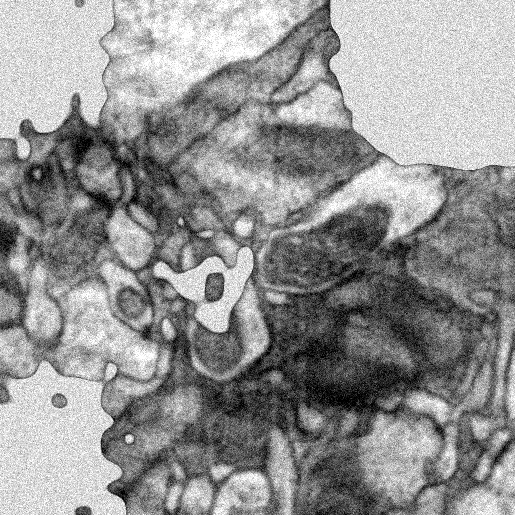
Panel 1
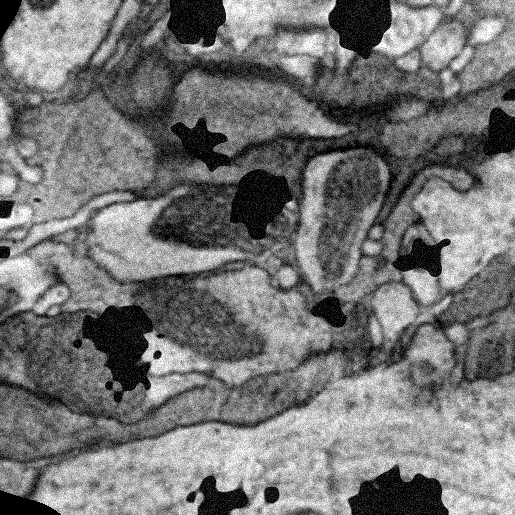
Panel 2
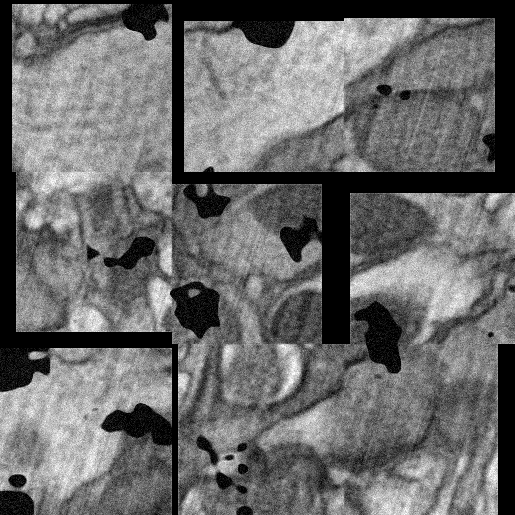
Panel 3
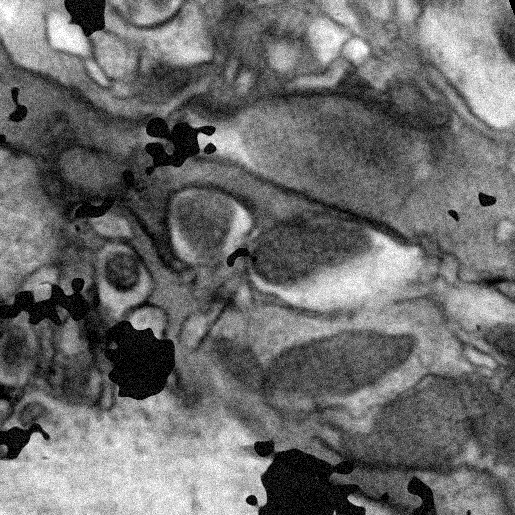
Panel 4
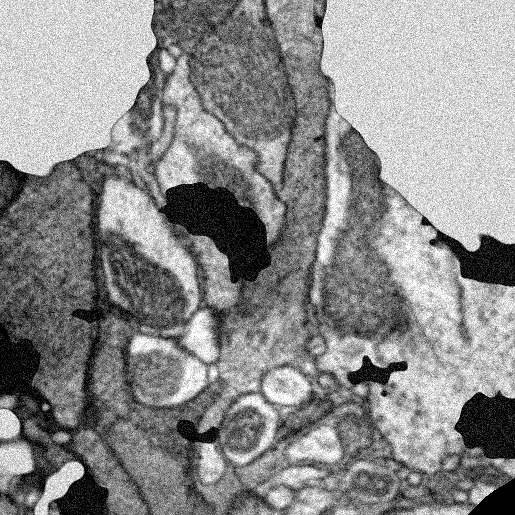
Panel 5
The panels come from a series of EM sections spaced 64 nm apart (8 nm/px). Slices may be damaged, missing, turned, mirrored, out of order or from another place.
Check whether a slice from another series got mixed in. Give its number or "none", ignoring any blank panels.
none

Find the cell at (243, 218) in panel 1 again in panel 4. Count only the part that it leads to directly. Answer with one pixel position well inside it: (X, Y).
(243, 296)

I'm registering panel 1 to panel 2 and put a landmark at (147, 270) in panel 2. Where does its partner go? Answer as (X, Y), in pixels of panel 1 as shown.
(372, 176)

